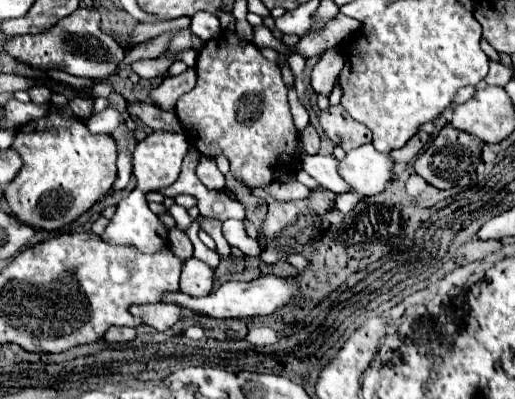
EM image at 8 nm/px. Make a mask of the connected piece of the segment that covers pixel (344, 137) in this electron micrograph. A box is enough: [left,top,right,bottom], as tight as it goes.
[319,105,371,151]

